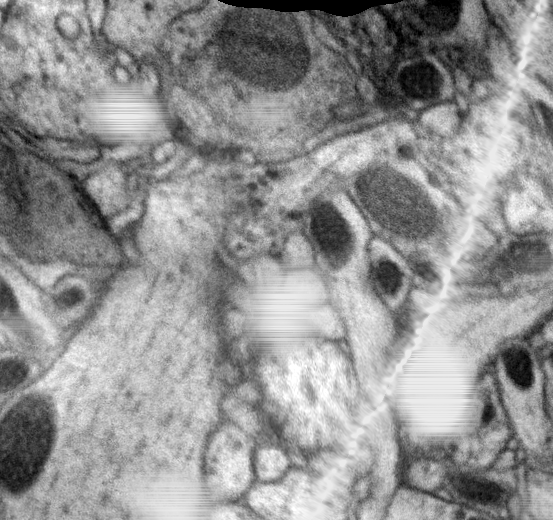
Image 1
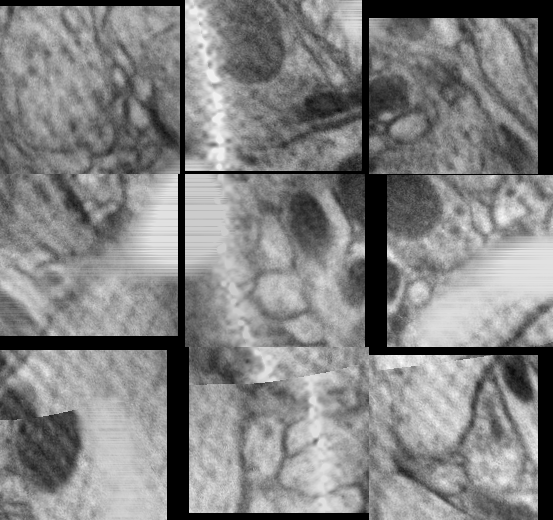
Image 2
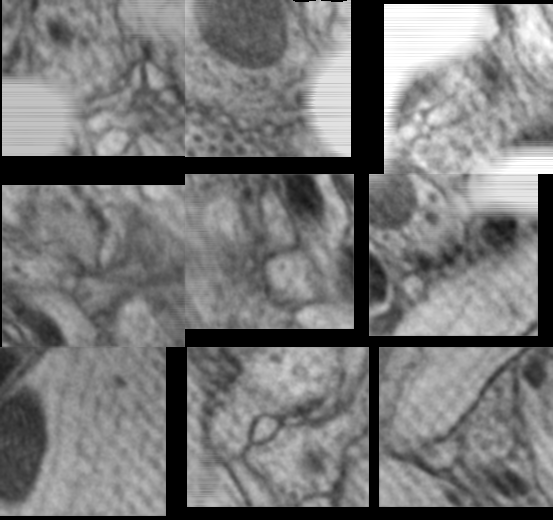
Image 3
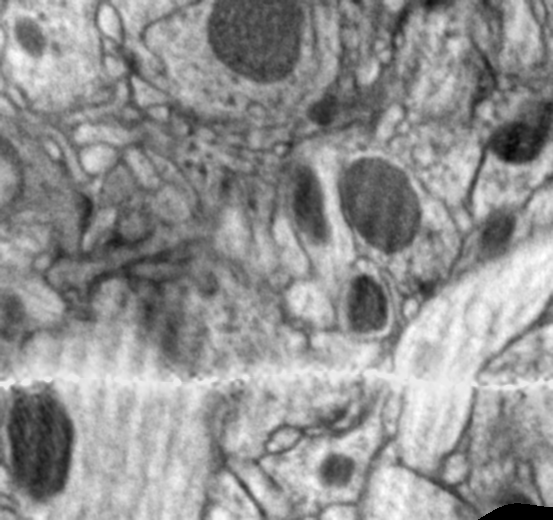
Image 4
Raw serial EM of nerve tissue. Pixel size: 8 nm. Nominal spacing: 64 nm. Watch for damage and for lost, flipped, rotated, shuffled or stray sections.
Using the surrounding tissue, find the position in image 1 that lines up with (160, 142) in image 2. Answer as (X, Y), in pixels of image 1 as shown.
(173, 138)

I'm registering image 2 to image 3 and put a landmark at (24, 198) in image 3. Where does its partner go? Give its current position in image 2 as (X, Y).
(2, 184)

